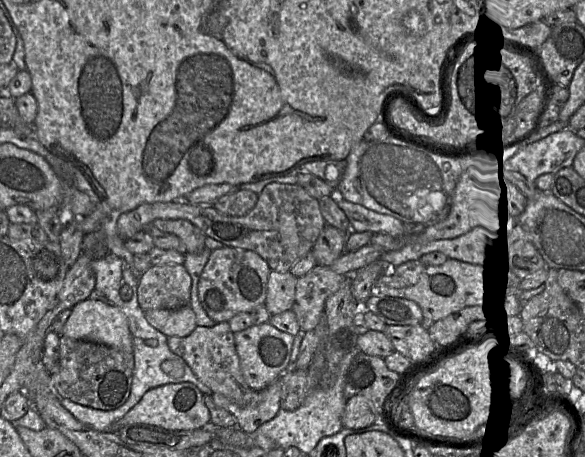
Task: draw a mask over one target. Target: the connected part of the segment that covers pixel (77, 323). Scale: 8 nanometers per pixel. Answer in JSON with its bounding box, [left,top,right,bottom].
[62,298,133,352]

